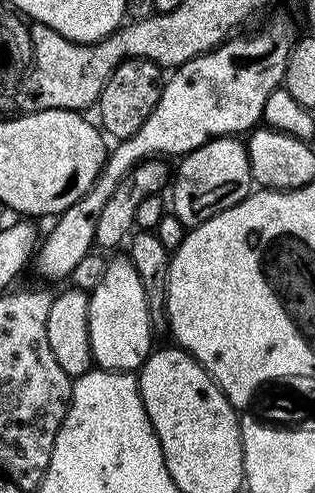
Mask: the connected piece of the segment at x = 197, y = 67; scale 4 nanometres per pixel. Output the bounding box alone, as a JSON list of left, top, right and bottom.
[35,22,294,281]

